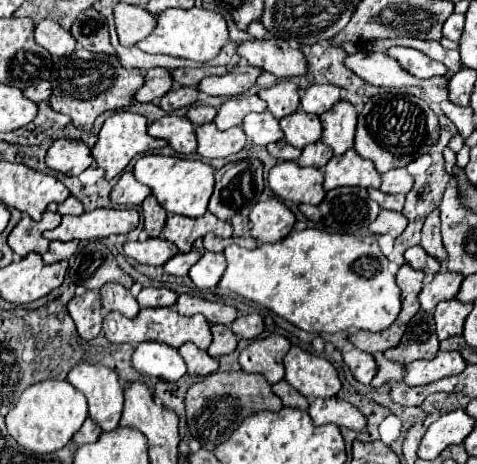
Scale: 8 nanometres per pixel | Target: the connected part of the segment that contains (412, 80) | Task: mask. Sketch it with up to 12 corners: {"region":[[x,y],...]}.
{"region":[[358,51],[344,65],[366,83],[442,87],[446,77],[416,81],[386,53]]}

